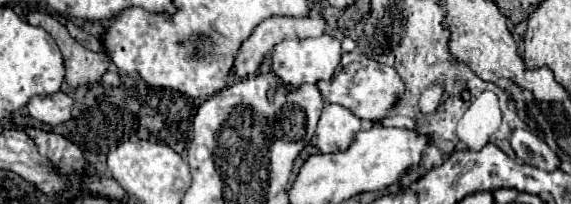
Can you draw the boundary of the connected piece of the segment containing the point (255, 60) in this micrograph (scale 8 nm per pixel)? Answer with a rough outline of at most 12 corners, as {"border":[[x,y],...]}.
{"border":[[269,17],[235,57],[233,73],[259,69],[283,39],[317,37],[325,17]]}

